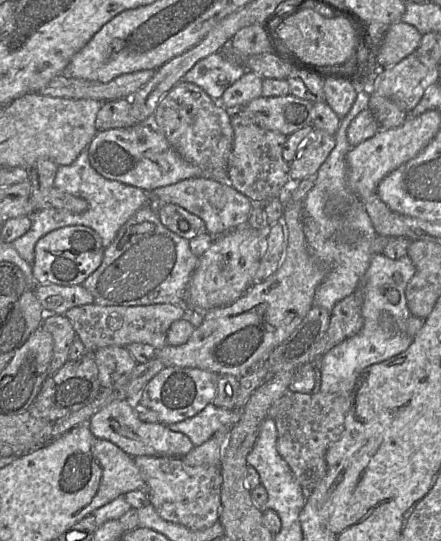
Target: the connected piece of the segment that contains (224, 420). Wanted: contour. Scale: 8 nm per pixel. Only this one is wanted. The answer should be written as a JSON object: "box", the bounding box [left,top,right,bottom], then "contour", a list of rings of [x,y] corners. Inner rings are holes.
{"box":[167,402,241,447],"contour":[[[211,402],[195,416],[167,426],[171,431],[185,434],[197,447],[219,431],[229,432],[239,421],[240,414],[241,410],[224,409]]]}

